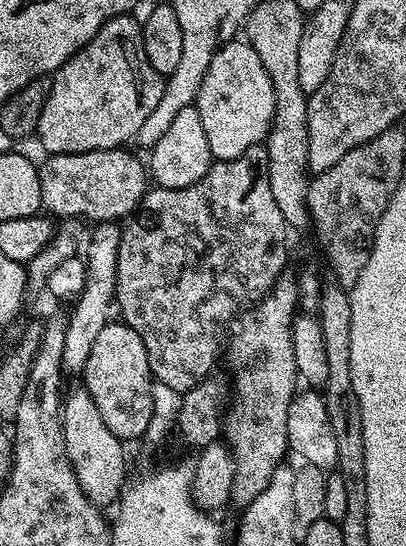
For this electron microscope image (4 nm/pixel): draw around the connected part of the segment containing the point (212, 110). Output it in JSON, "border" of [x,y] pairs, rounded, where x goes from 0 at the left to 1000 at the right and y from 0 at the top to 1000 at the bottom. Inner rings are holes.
{"border":[[[571,70],[530,93],[475,196],[495,209],[505,255],[515,258],[515,275],[532,295],[594,289],[616,271],[638,271],[655,258],[667,229],[677,225],[677,167],[643,106],[633,106],[633,92],[623,92],[606,71]]]}

